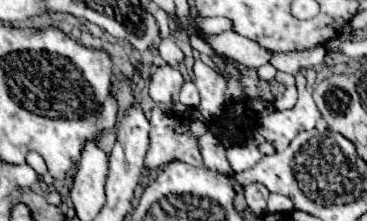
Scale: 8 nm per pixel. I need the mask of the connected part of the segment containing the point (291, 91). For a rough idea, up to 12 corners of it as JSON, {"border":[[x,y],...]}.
{"border":[[286,87],[276,109],[288,109],[296,101],[296,87]]}

